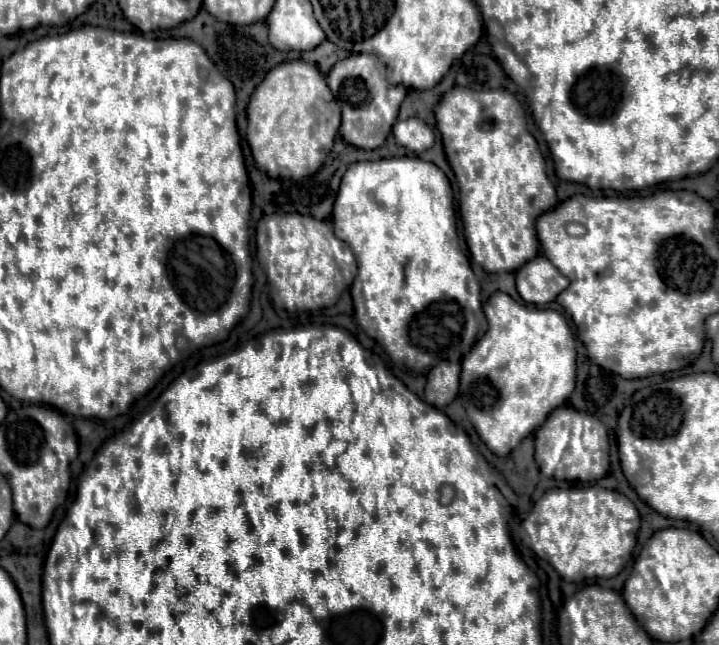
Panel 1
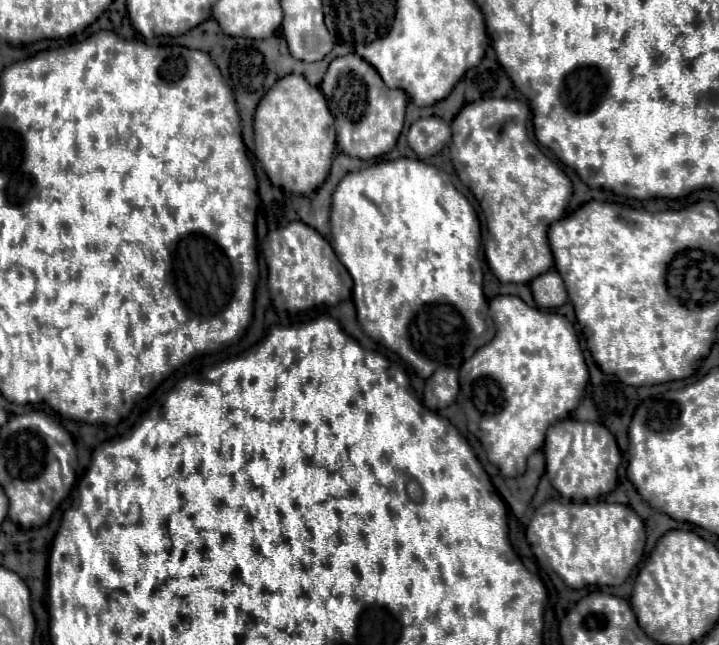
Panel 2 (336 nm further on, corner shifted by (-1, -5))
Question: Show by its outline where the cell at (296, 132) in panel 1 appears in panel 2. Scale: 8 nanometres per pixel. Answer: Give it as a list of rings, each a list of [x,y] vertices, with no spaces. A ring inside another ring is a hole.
[[[288,74],[280,78],[260,100],[256,114],[254,114],[254,142],[256,142],[256,158],[258,164],[264,168],[268,178],[274,186],[286,190],[292,194],[312,194],[322,182],[326,180],[332,164],[332,156],[335,155],[336,132],[334,132],[334,120],[328,112],[324,94],[320,88],[308,84],[308,80],[302,74]]]

